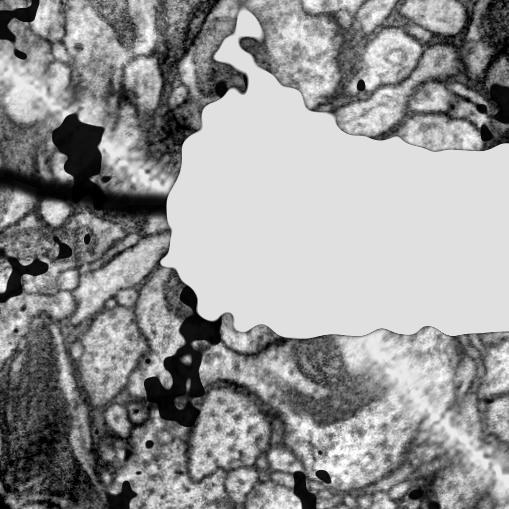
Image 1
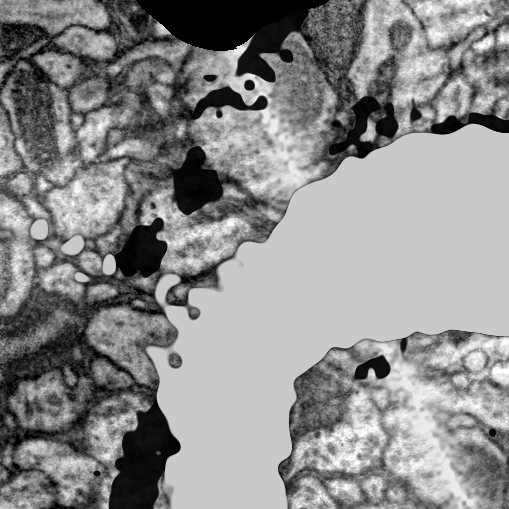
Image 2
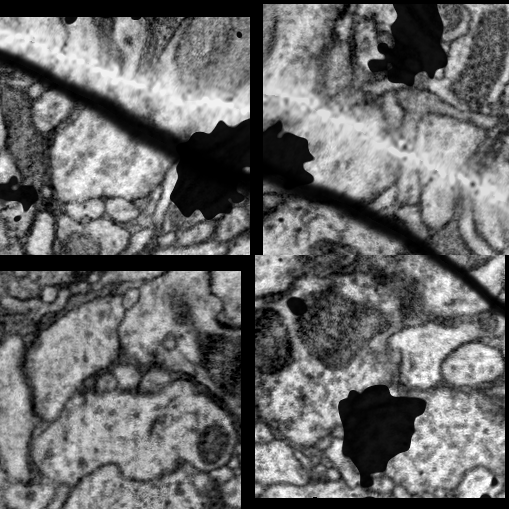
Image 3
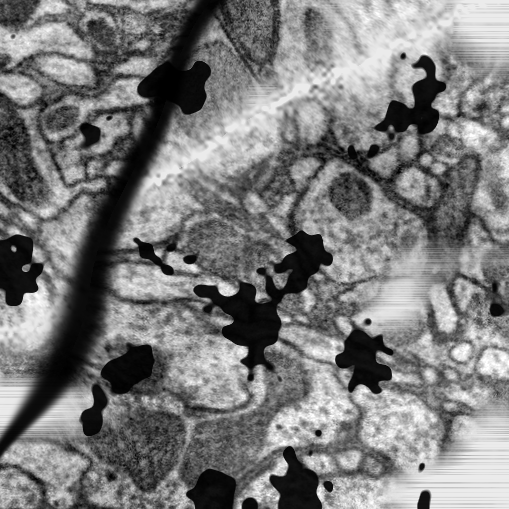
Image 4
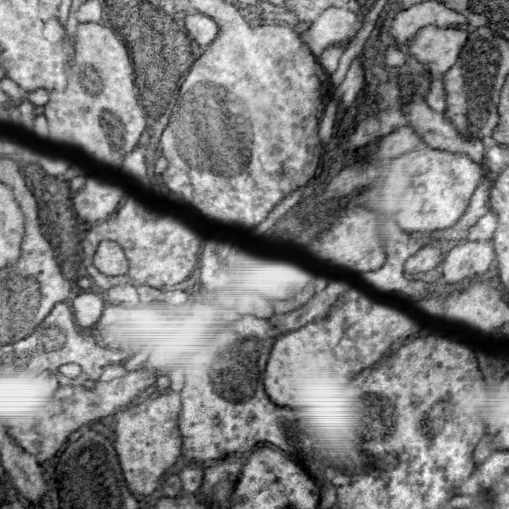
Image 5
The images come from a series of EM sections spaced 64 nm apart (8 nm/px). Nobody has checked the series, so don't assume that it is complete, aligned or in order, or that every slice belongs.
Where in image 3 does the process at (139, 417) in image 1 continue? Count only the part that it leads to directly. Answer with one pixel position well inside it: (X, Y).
(127, 377)

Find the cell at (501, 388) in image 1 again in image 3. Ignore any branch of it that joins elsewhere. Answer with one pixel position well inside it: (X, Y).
(422, 350)

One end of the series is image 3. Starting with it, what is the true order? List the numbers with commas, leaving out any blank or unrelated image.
3, 4, 2, 5, 1

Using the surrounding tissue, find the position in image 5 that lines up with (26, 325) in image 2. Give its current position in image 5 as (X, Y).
(501, 316)

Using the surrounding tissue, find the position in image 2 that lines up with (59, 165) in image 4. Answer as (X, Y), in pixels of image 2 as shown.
(81, 140)

